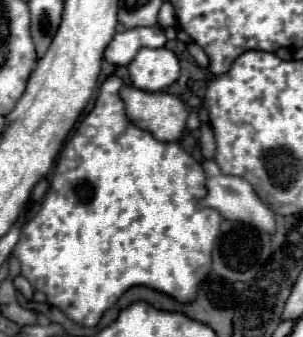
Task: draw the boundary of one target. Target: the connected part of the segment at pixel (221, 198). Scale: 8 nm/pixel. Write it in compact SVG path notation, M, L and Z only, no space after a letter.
M214 160L202 162L202 168L206 172L206 188L208 188L208 196L204 198L204 206L218 210L226 220L248 222L250 226L256 226L258 230L262 230L266 234L276 232L274 212L256 196L256 192L252 190L252 186L244 178L232 178L232 176L222 174L222 170L216 166Z

